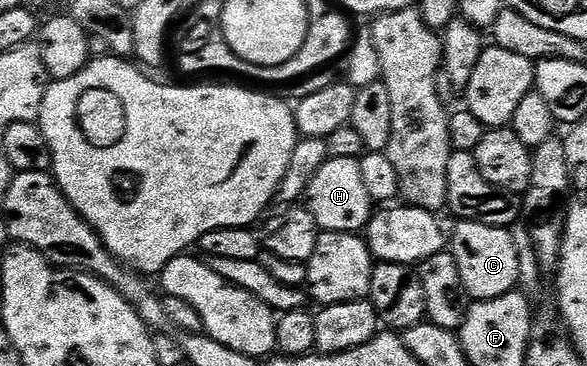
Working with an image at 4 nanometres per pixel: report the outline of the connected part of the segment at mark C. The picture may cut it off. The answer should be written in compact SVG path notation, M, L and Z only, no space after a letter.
M463 220L455 224L457 226L452 232L450 230L450 253L458 264L458 272L462 276L462 284L469 299L477 302L494 300L517 289L521 281L520 253L512 239L512 230Z

